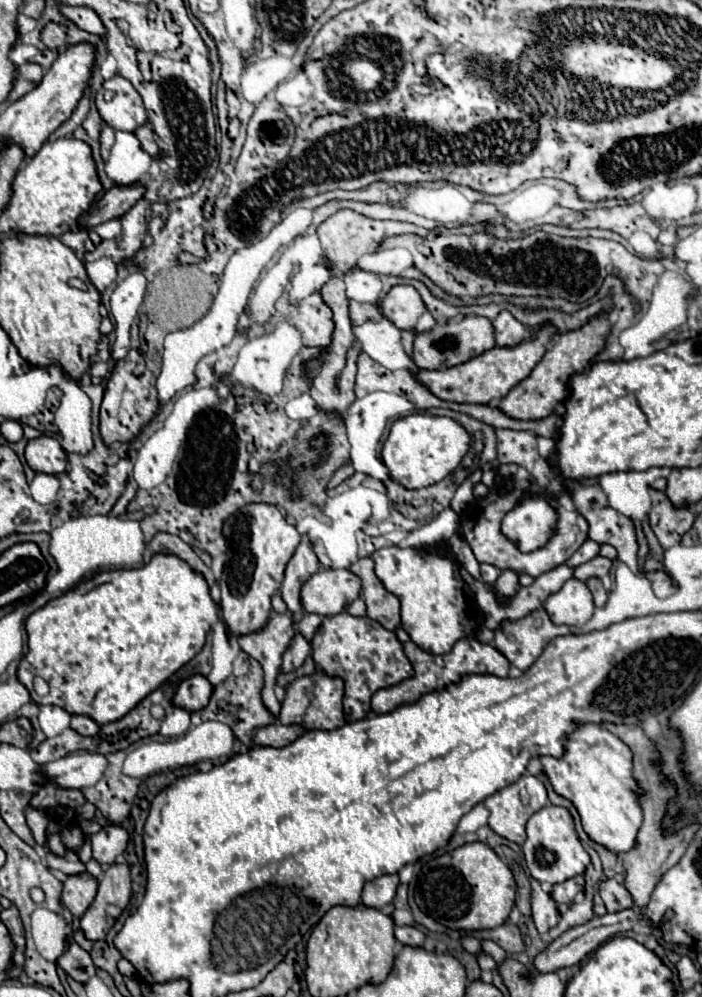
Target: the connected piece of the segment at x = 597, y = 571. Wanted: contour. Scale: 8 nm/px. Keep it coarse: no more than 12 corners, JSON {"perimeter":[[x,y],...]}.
{"perimeter":[[596,556],[578,566],[574,578],[604,578],[612,560]]}

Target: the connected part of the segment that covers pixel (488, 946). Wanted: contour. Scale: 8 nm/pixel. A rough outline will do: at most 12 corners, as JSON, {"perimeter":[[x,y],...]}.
{"perimeter":[[482,940],[484,950],[502,964],[506,960],[504,952],[498,944],[490,940]]}

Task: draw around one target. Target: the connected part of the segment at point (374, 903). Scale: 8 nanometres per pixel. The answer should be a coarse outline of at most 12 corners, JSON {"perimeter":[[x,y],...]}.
{"perimeter":[[396,874],[366,882],[362,904],[380,910],[392,902]]}

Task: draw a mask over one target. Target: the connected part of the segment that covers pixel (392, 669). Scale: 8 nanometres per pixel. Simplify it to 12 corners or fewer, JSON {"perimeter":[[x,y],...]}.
{"perimeter":[[348,612],[322,618],[312,658],[344,680],[344,716],[414,676],[402,642]]}

